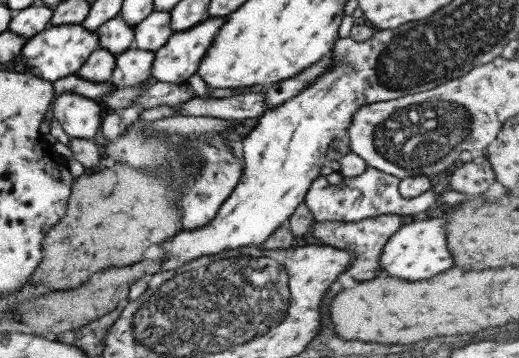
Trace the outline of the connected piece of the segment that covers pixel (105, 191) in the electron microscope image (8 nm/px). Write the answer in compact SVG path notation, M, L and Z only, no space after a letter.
M105 162L97 169L86 171L72 179L65 216L59 220L58 224L55 224L49 231L45 232L45 236L43 236L43 240L41 240L41 256L43 256L43 260L41 260L41 264L37 266L37 270L32 270L28 278L33 280L33 282L41 282L41 284L45 284L45 286L49 286L49 288L53 288L53 290L65 290L65 288L75 288L75 286L79 286L81 282L84 283L92 274L102 271L103 269L109 267L127 267L142 261L143 254L147 252L147 248L149 248L151 244L161 244L161 242L163 243L165 240L172 238L177 232L182 231L181 221L179 221L180 210L176 208L179 198L179 189L173 187L173 181L171 181L171 179L155 177L155 175L151 175L151 173L147 173L147 171L143 171L143 169L133 169L131 165Z

